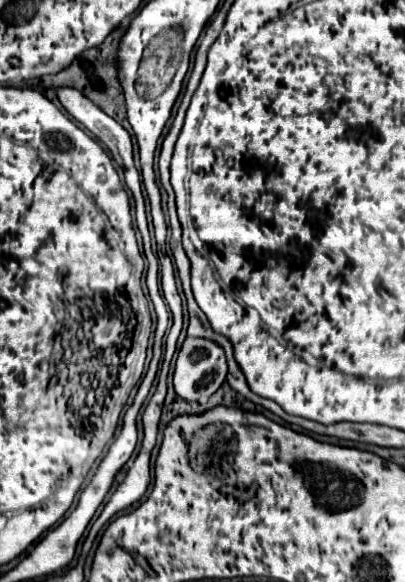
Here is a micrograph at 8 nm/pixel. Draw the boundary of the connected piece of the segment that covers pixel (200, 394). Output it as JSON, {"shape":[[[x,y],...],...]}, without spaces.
{"shape":[[[187,336],[175,366],[175,376],[173,376],[175,392],[189,402],[205,402],[211,394],[219,390],[219,386],[225,382],[225,376],[227,376],[227,362],[223,350],[217,348],[217,344],[211,340]]]}

